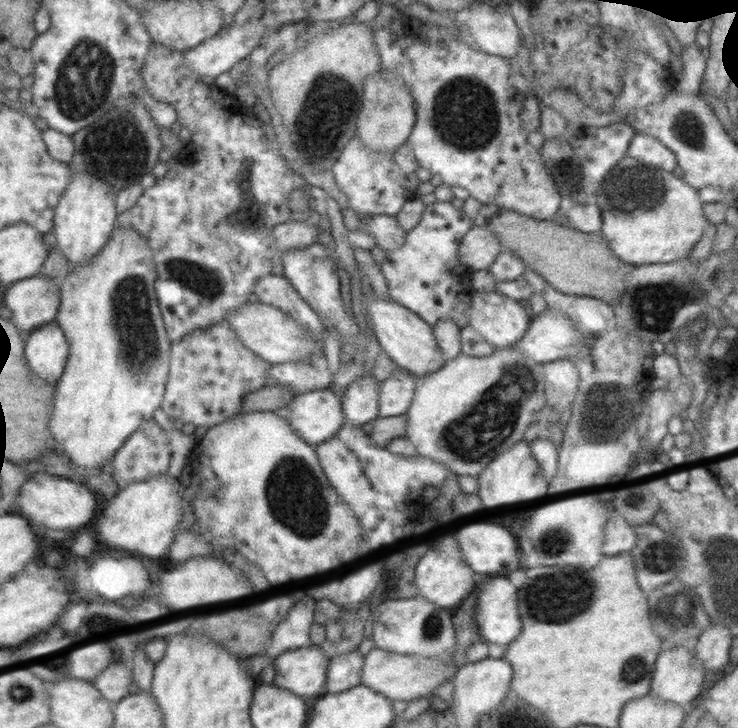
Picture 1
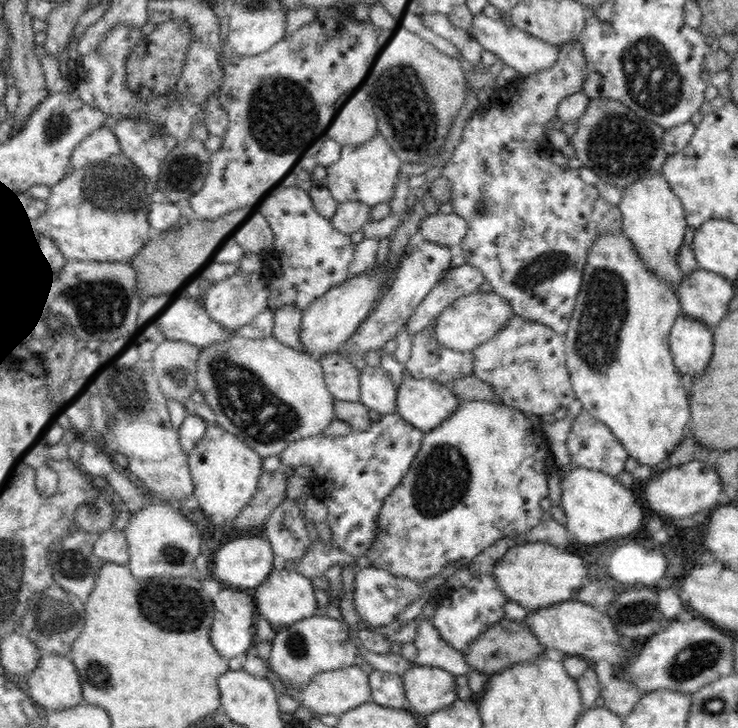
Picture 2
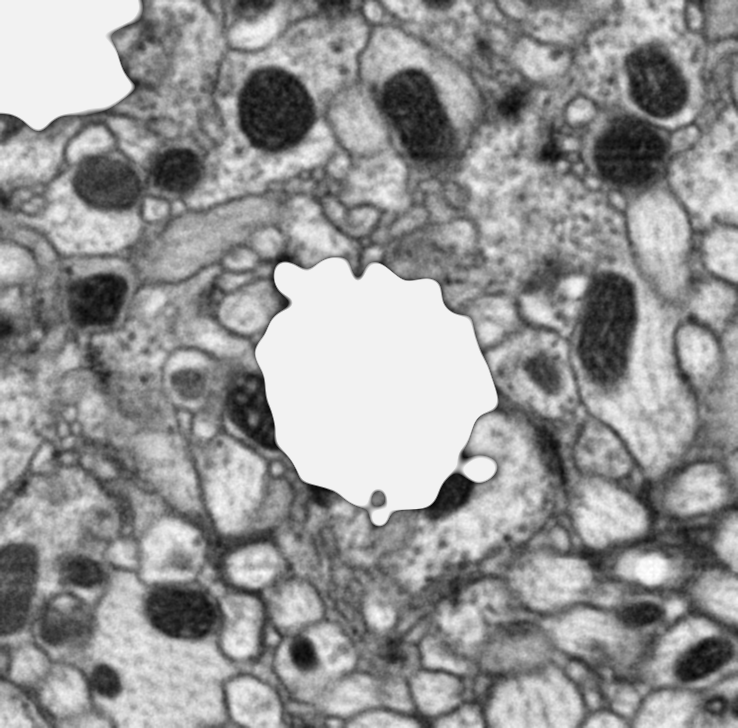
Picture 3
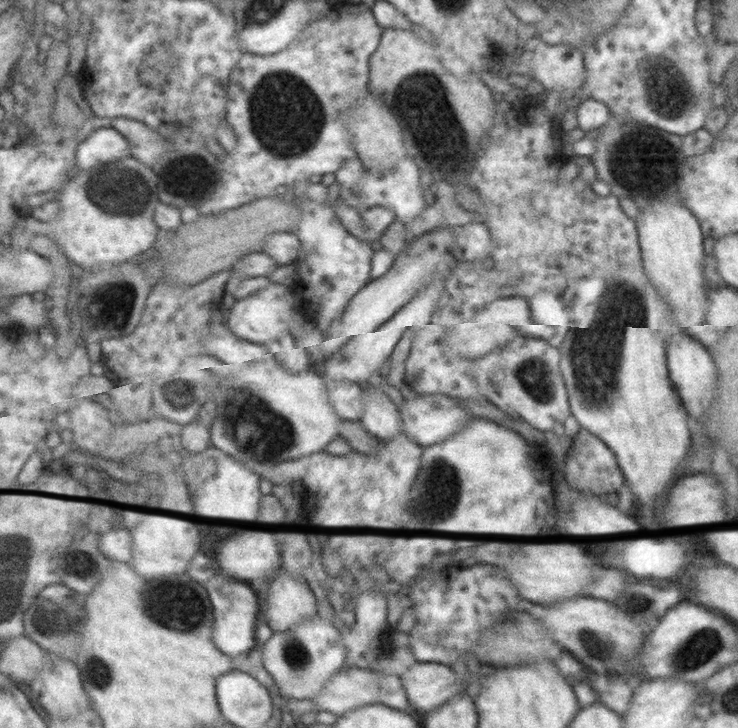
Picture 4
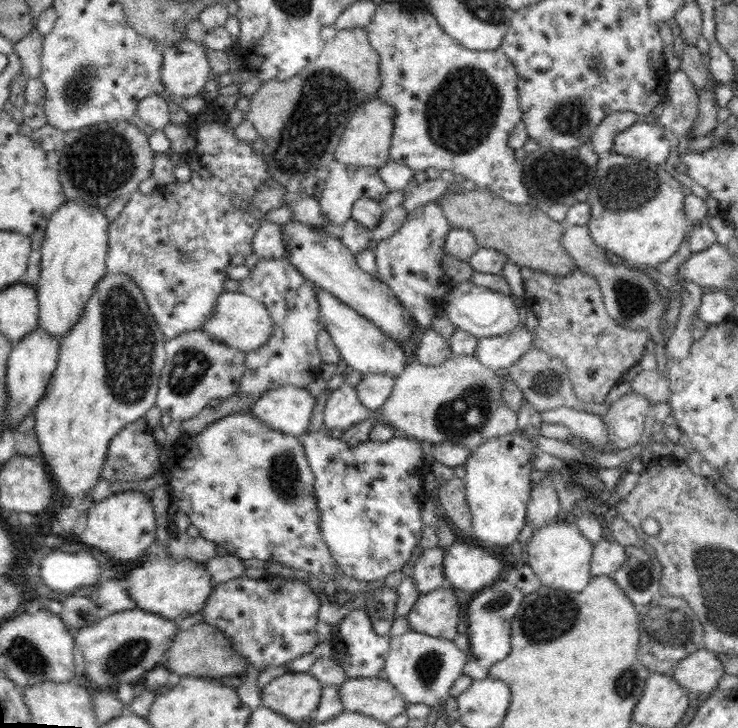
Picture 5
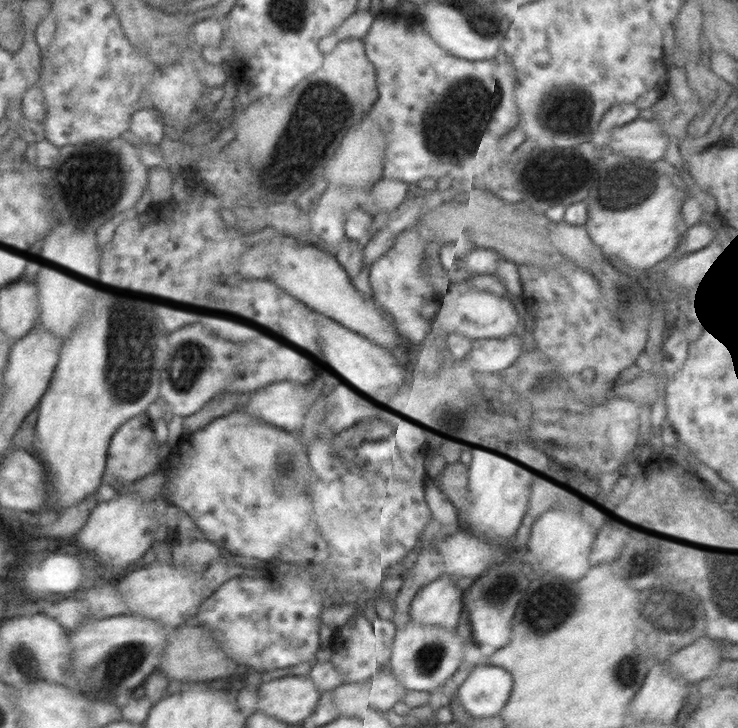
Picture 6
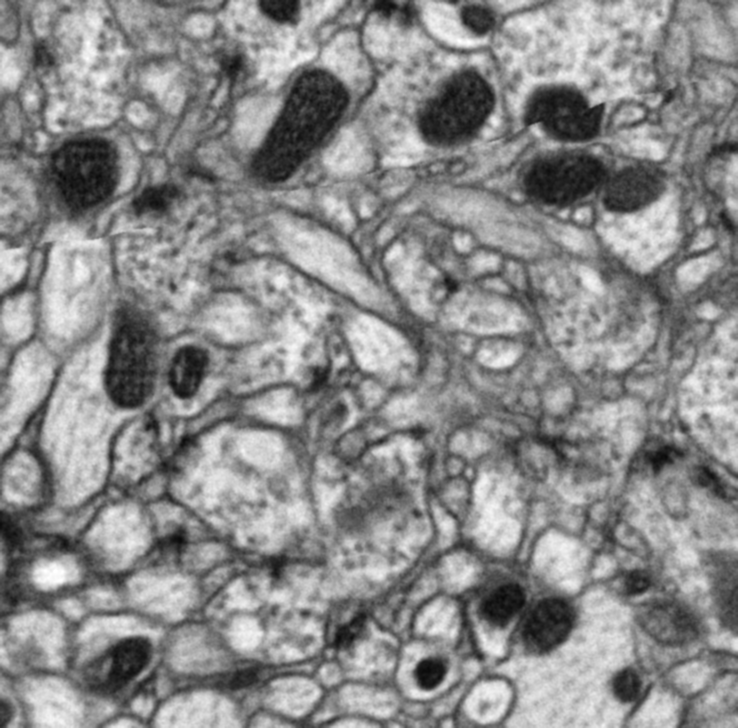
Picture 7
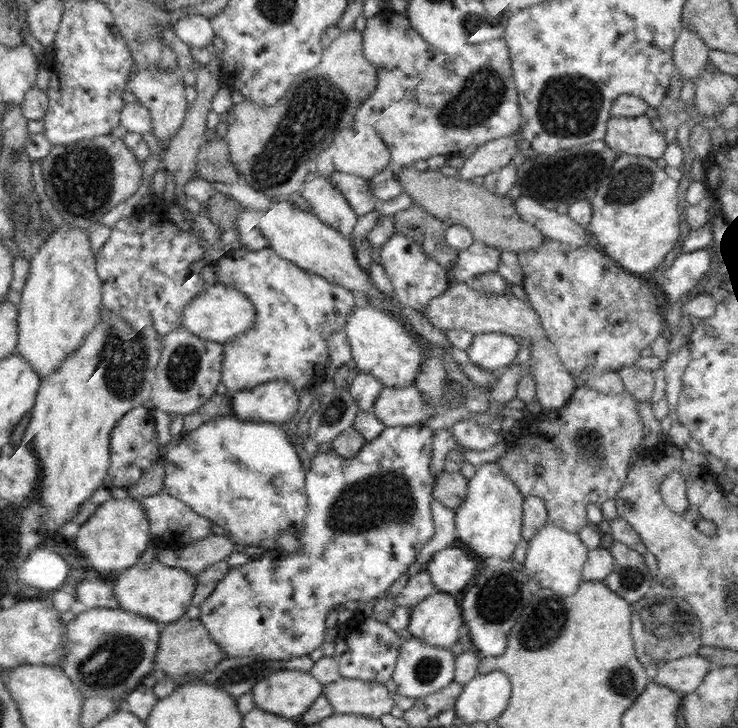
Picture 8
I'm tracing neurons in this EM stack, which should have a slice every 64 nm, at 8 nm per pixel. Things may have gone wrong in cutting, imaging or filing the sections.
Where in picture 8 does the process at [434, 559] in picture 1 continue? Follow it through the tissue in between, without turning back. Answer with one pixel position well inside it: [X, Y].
[435, 620]

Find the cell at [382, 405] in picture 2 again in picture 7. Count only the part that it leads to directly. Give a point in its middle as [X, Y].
[343, 412]

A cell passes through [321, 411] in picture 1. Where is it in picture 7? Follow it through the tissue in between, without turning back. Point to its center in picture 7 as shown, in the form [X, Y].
[283, 406]

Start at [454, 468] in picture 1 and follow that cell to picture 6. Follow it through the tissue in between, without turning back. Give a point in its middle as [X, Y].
[449, 404]

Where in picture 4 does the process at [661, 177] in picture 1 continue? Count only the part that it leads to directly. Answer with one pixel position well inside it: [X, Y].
[106, 216]

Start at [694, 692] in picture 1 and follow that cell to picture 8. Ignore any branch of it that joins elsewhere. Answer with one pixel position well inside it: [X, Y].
[653, 718]

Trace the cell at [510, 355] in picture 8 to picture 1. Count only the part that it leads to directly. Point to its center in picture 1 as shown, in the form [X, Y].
[550, 338]

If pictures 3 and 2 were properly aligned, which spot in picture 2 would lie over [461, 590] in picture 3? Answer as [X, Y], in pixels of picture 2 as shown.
[457, 587]

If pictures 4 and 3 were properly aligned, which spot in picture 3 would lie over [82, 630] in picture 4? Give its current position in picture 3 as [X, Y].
[92, 640]

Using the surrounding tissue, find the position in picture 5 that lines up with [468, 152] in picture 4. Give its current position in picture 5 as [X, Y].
[279, 150]

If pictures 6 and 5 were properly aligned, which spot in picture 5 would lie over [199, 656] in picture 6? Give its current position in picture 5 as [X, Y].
[199, 653]

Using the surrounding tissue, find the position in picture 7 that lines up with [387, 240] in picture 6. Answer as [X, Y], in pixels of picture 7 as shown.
[400, 223]

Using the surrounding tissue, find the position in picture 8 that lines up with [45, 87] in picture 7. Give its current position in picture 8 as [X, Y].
[46, 92]

